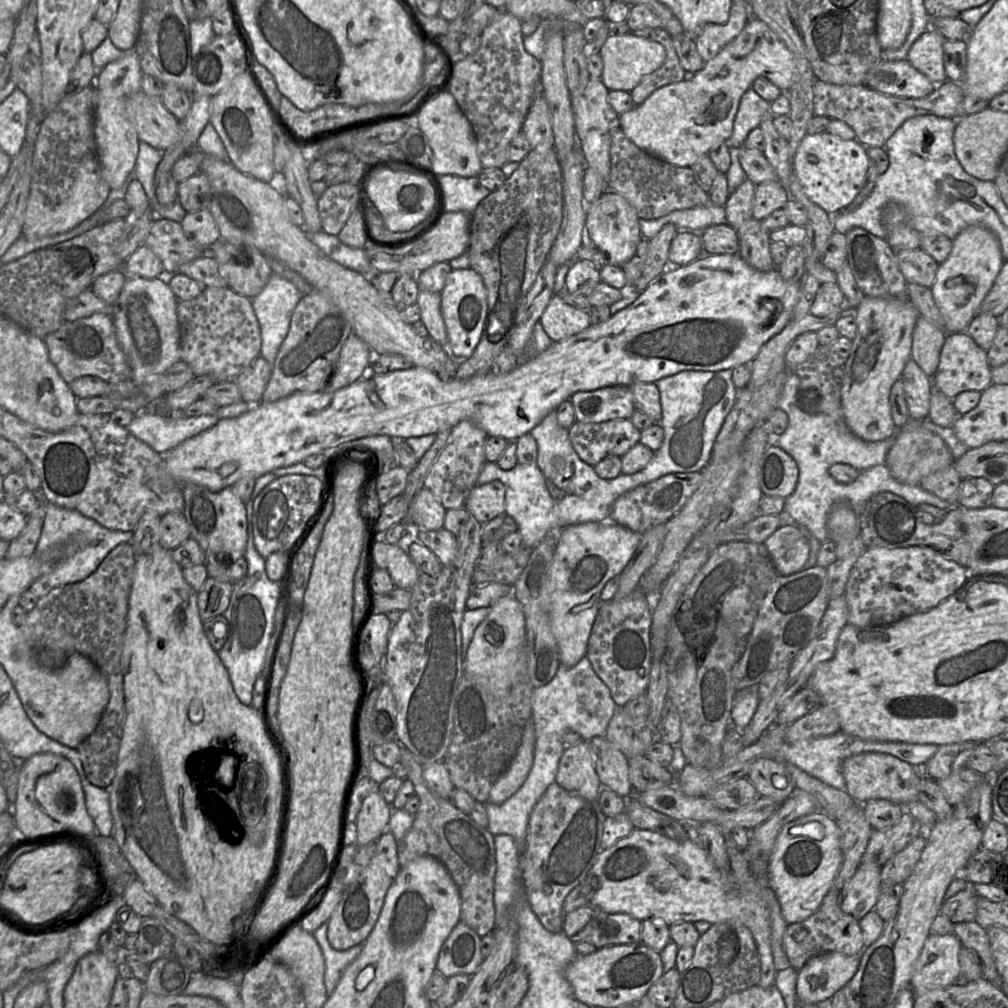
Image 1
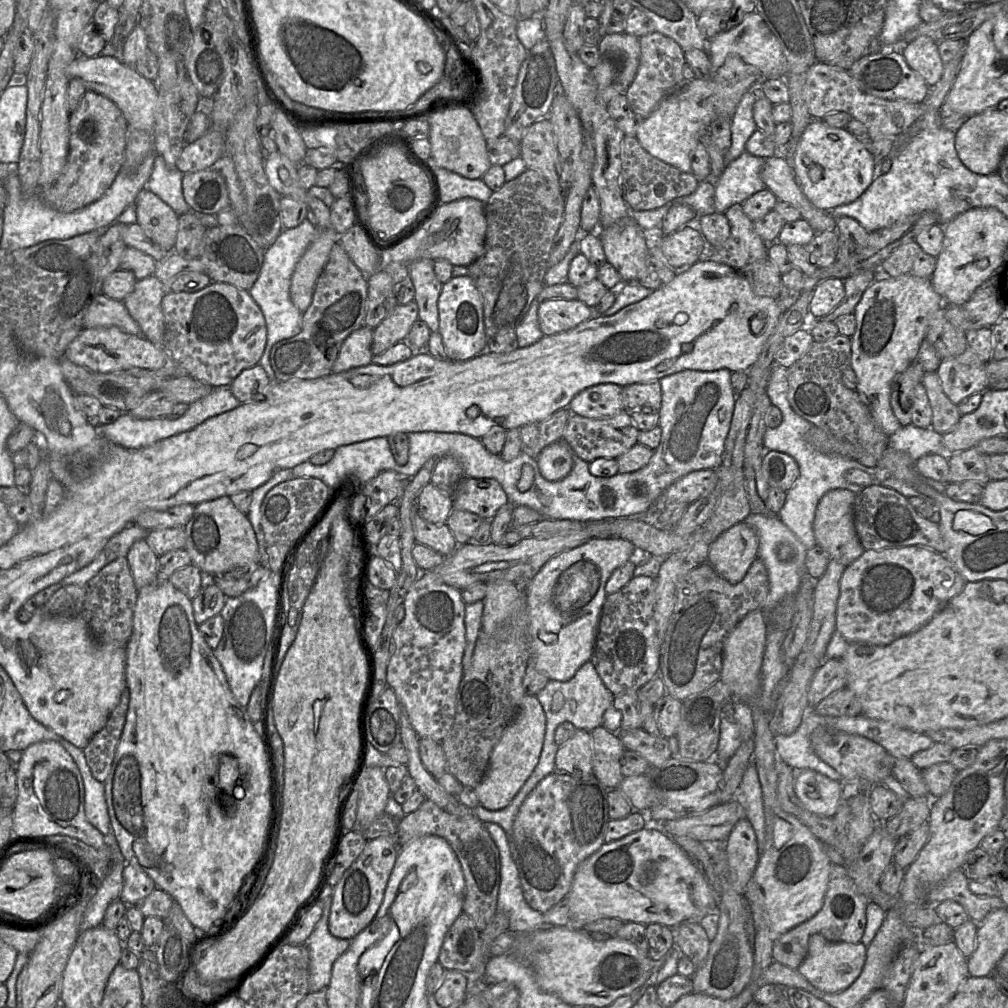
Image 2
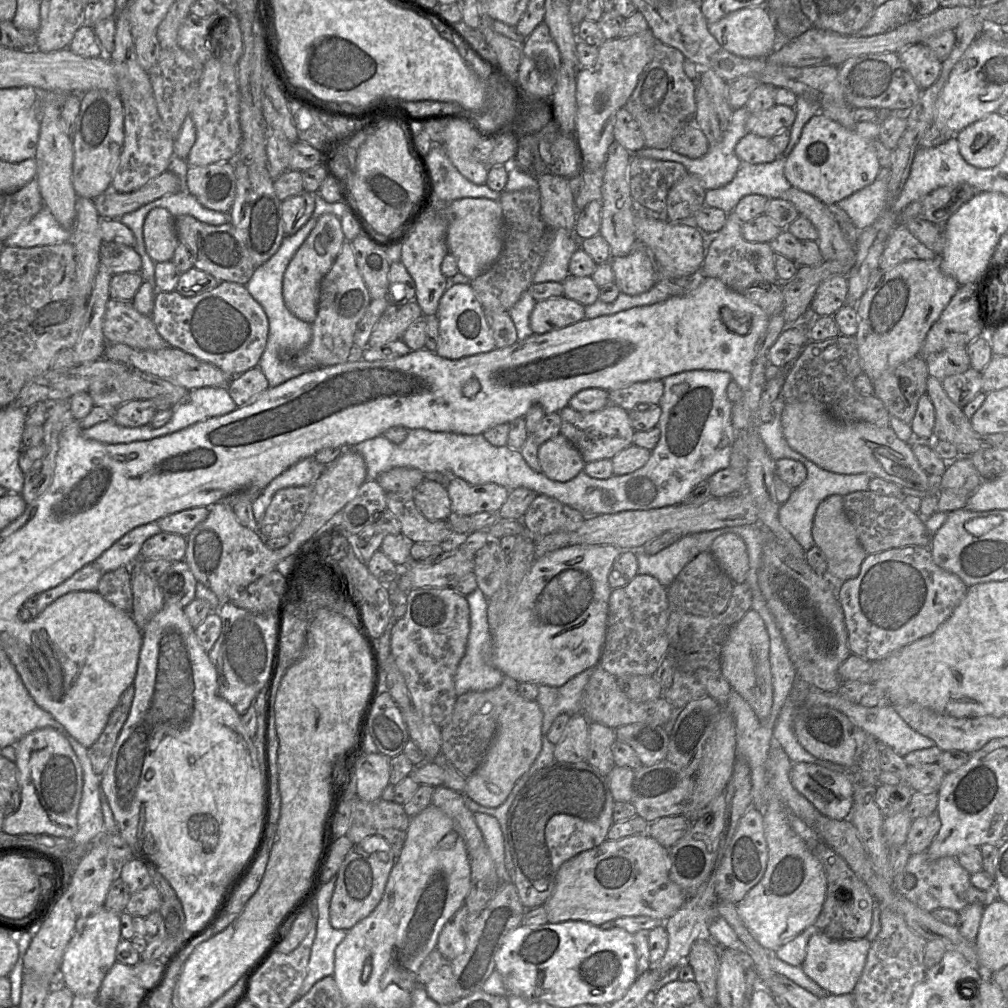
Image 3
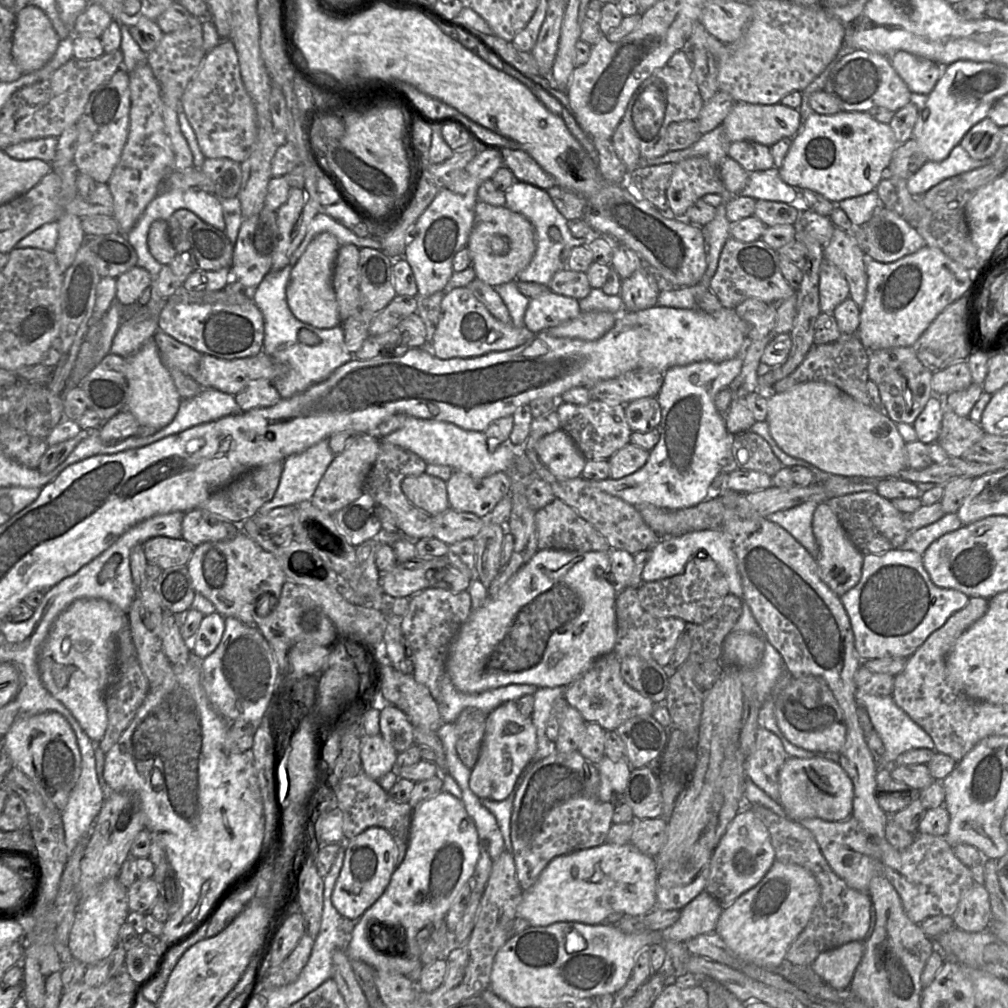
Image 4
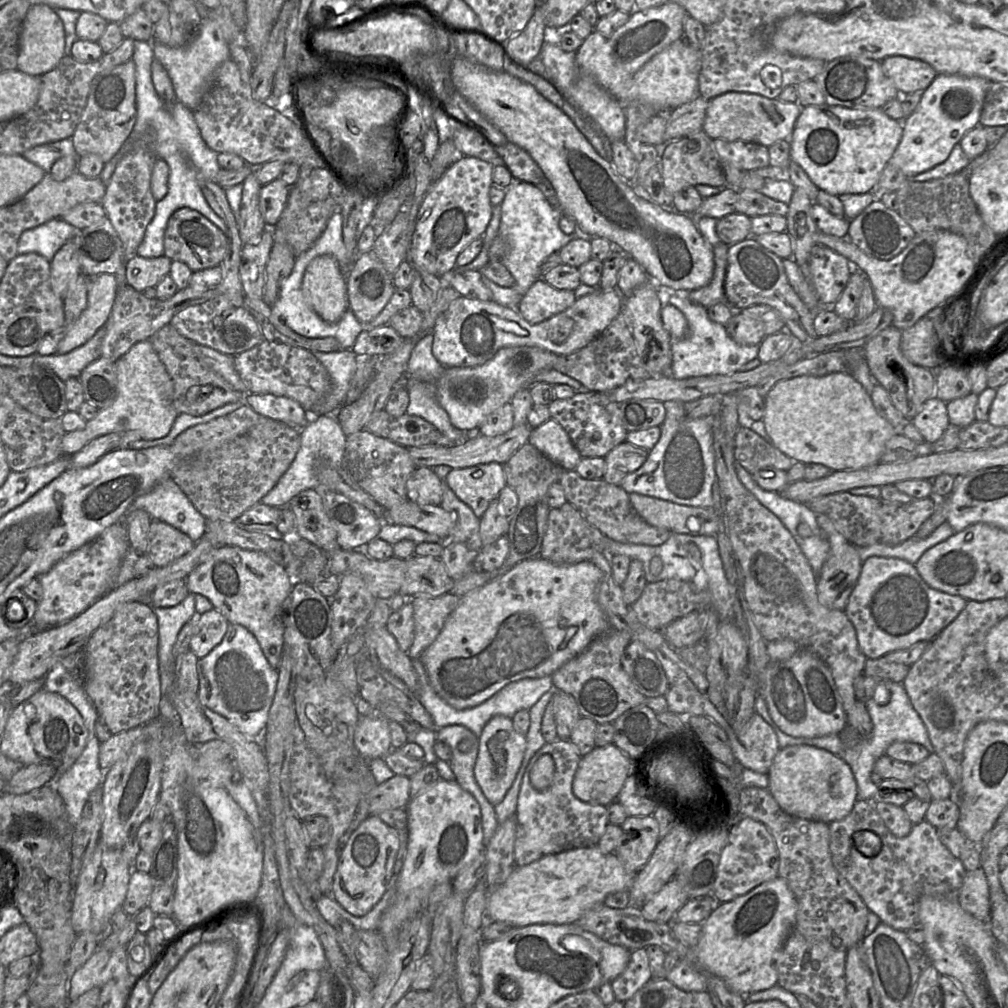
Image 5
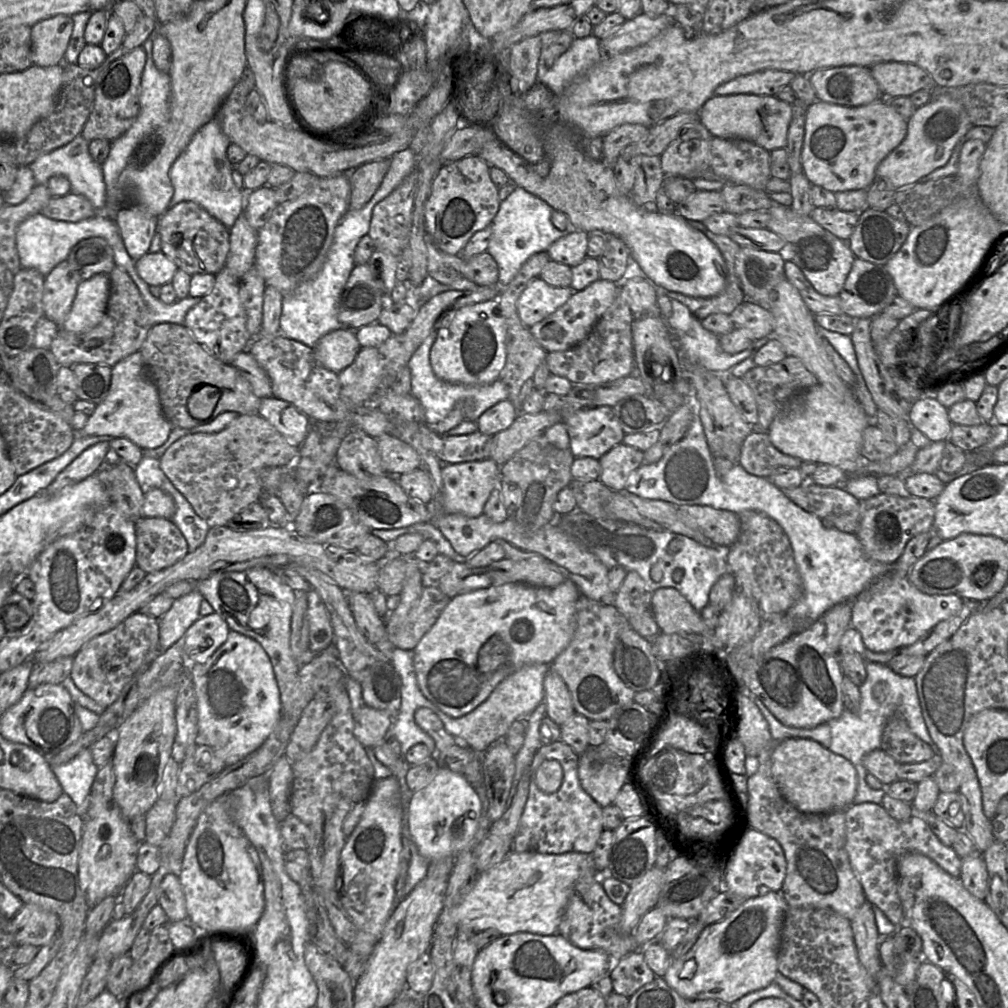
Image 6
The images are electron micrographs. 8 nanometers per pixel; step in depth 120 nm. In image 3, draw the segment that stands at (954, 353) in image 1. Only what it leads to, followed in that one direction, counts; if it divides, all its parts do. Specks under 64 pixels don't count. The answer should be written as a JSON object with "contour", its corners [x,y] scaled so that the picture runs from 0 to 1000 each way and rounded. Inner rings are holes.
{"contour":[[[962,364],[953,371],[937,375],[935,383],[944,399],[955,405],[974,388],[974,369]]]}

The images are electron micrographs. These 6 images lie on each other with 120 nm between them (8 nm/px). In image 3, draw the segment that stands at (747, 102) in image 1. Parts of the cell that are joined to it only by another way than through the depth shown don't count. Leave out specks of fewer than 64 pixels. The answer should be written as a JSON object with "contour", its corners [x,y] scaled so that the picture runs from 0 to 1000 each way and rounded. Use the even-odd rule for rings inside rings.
{"contour":[[[740,104],[734,108],[728,109],[723,126],[717,131],[715,140],[711,144],[703,146],[701,153],[693,158],[685,158],[669,151],[665,147],[649,148],[639,146],[626,153],[650,159],[672,161],[678,164],[684,173],[691,174],[697,180],[700,188],[716,187],[729,177],[735,164],[735,160],[729,152],[729,146],[731,142],[742,133],[740,121],[743,114],[744,112]]]}

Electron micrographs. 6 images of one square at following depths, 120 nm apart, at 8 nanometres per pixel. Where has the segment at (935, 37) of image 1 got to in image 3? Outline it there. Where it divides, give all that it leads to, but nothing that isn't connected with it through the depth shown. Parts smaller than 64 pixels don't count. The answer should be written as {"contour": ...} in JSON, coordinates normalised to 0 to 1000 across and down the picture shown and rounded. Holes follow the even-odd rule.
{"contour":[[[905,44],[891,54],[893,60],[915,89],[925,85],[933,76],[936,61],[932,60],[919,44]]]}

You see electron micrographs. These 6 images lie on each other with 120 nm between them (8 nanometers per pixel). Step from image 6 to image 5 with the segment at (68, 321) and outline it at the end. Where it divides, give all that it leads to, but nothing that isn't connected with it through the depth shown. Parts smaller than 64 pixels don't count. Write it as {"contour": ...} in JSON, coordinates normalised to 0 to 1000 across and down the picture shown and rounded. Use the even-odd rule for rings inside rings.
{"contour":[[[100,272],[90,276],[86,306],[74,320],[63,326],[63,335],[58,341],[58,351],[65,351],[84,341],[104,322],[116,287],[117,280],[113,272]]]}

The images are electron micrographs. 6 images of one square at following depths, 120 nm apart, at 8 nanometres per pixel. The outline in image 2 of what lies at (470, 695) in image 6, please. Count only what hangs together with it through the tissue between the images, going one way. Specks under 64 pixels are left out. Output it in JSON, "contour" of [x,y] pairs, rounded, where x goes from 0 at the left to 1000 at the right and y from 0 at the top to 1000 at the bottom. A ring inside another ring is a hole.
{"contour":[[[615,533],[588,534],[573,543],[559,547],[548,553],[538,562],[538,563],[522,580],[521,591],[524,603],[525,624],[527,631],[527,654],[530,658],[531,663],[535,667],[541,669],[546,675],[562,677],[568,673],[572,665],[579,658],[586,655],[592,630],[594,613],[596,610],[598,599],[600,597],[600,593],[602,592],[602,588],[600,587],[600,580],[608,566],[619,560],[621,557],[623,557],[626,552],[628,552],[629,547],[630,542],[625,537],[617,535]]]}

